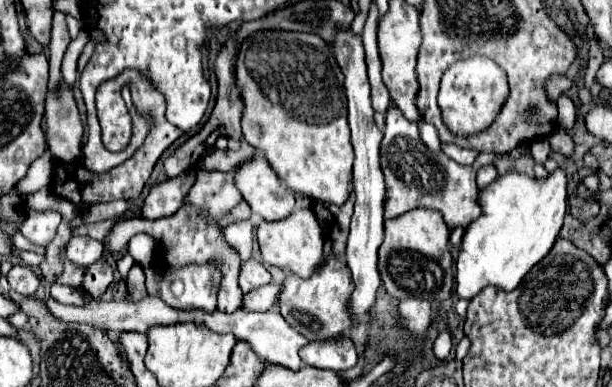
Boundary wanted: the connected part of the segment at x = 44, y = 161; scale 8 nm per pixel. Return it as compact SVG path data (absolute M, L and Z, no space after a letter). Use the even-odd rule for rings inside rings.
M45 153L43 157L39 157L27 171L27 175L17 183L17 191L21 195L39 191L43 187L47 187L53 179L53 155Z

